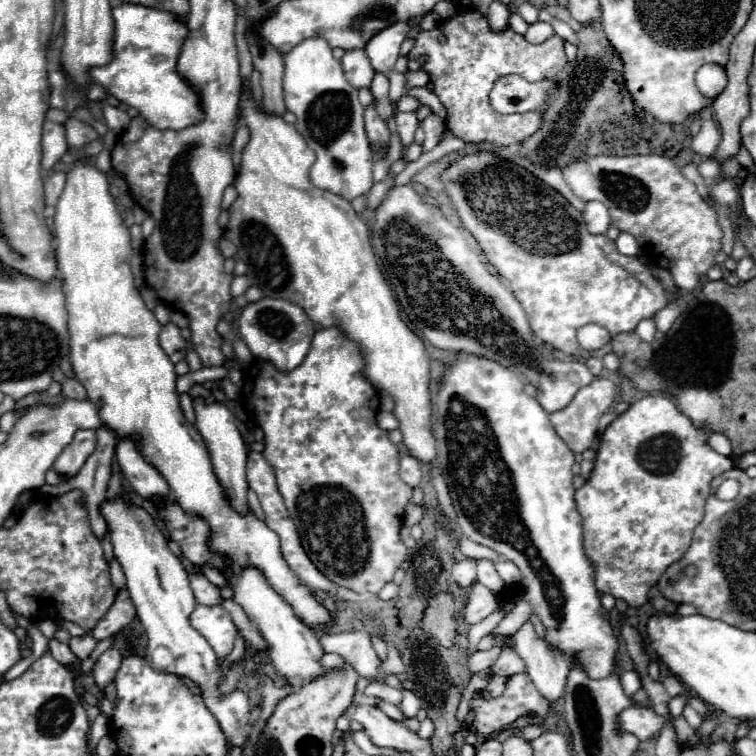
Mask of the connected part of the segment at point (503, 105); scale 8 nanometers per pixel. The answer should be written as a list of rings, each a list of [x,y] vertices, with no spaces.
[[[501,76],[489,92],[491,106],[499,114],[515,112],[545,112],[551,96],[559,90],[559,78],[527,82],[521,76]]]

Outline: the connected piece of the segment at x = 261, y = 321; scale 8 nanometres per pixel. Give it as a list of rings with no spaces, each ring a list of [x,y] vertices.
[[[261,298],[243,308],[241,318],[239,318],[239,334],[245,340],[245,344],[249,346],[252,355],[259,360],[264,360],[265,350],[269,344],[281,342],[281,340],[285,340],[285,342],[297,340],[297,367],[308,354],[313,334],[315,334],[315,324],[309,320],[309,316],[303,312],[303,308],[299,308],[297,304],[291,304],[281,298]]]

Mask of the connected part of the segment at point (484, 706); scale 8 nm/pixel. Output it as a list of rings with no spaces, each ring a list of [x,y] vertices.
[[[527,674],[509,676],[507,684],[505,684],[505,692],[499,698],[483,698],[481,692],[477,692],[473,696],[469,708],[475,712],[473,728],[477,734],[483,734],[483,736],[493,736],[497,732],[501,732],[505,726],[513,724],[517,718],[523,718],[529,714],[535,714],[537,718],[547,718],[547,714],[549,714],[549,702],[535,690],[535,686]]]

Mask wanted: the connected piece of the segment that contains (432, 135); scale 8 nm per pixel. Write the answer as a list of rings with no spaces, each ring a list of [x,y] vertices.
[[[429,114],[425,120],[423,120],[423,130],[425,130],[425,142],[423,142],[423,150],[433,150],[439,140],[441,140],[441,134],[445,132],[445,126],[443,126],[443,118],[439,118],[437,114]]]

